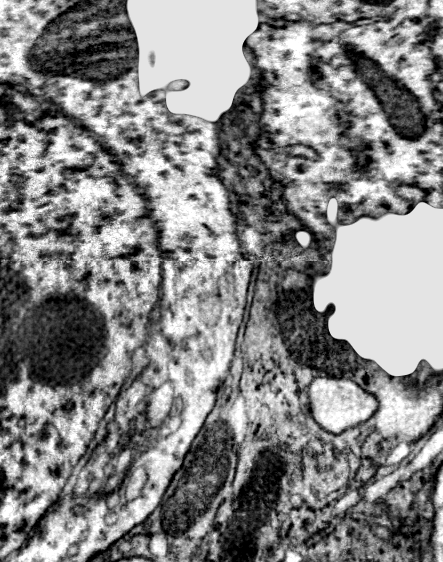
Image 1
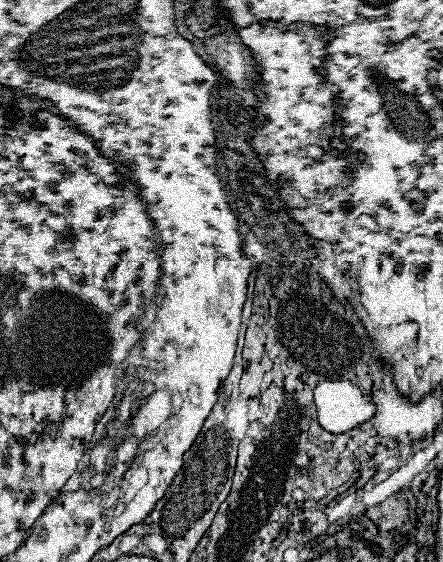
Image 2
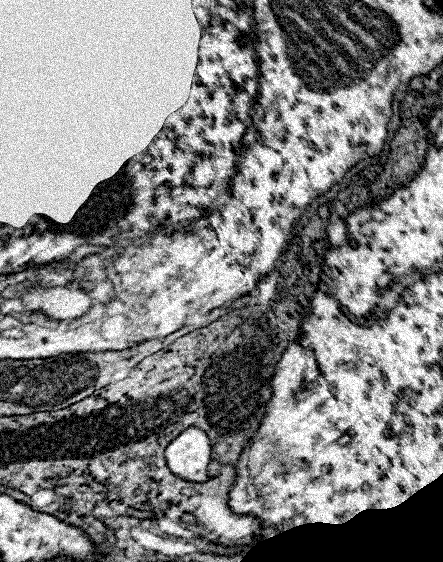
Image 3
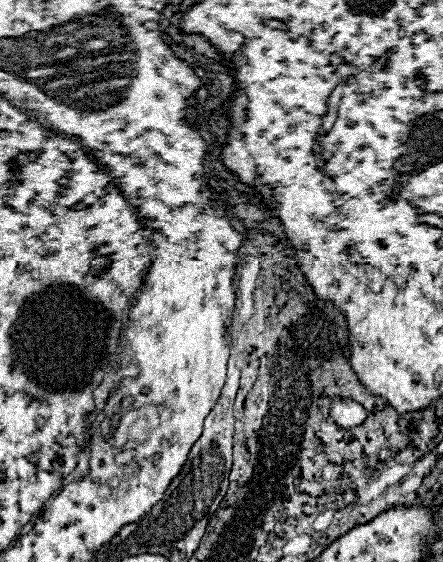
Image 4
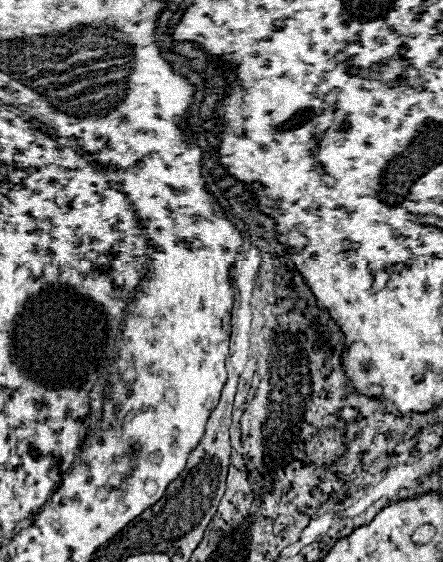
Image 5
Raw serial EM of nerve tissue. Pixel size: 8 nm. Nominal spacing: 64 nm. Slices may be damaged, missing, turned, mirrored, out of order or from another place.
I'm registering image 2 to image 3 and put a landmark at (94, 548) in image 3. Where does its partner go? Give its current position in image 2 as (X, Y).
(362, 541)

